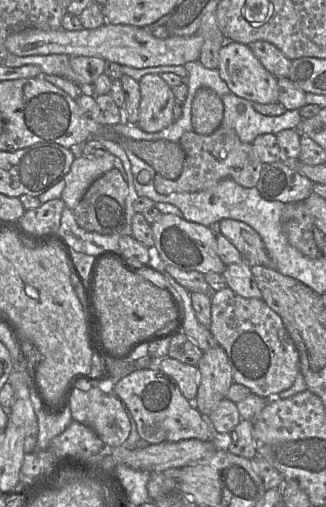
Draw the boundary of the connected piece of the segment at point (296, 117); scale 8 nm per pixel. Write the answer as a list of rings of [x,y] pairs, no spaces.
[[[233,92],[221,96],[224,116],[221,125],[234,129],[241,141],[251,143],[261,134],[277,134],[285,129],[297,129],[302,116],[298,109],[287,110],[279,116],[266,116],[257,112],[252,102]]]

